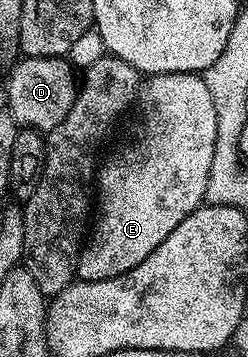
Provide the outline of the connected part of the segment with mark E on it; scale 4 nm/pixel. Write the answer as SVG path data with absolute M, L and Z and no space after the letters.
M202 73L156 74L148 77L142 83L137 95L137 110L138 106L139 135L128 146L121 147L112 158L107 158L104 162L102 159L101 165L97 170L97 214L99 210L99 219L96 222L94 219L93 225L89 230L89 237L86 239L83 249L79 252L77 278L80 283L82 281L92 282L92 284L110 282L117 276L137 268L137 264L141 264L141 260L145 260L145 256L153 253L161 244L161 240L165 240L165 236L169 236L169 232L173 232L173 228L177 228L177 224L181 224L181 220L185 220L185 216L189 216L193 211L198 210L200 206L204 205L207 197L209 168L213 164L213 148L217 144L217 110L213 104L213 98L209 96L206 77Z

